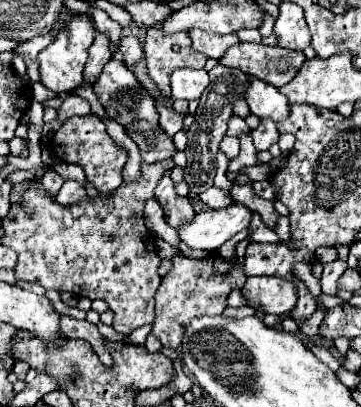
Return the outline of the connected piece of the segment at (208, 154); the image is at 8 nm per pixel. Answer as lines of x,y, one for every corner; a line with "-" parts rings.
215,65
209,71
209,77
211,77
211,83
199,99
195,121
187,129
187,147
185,147
185,155
187,155
185,171
187,171
187,175
185,175
185,181
189,183
189,193
191,195
199,195
207,187
213,185
213,177
215,177
215,171
217,171
219,141
225,137
227,121
233,117
233,103
237,99
245,99
247,97
247,87
249,87
249,75
245,75
239,69
231,69
231,67

